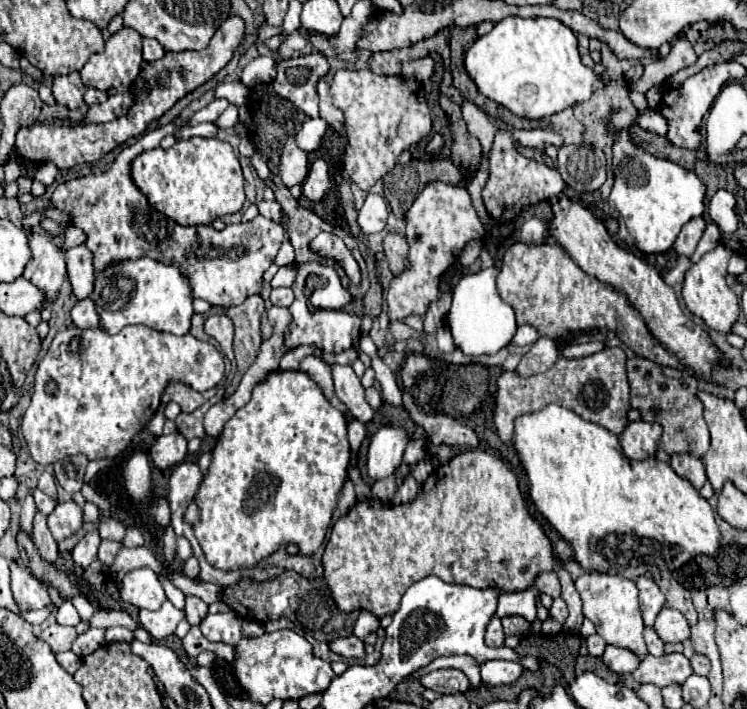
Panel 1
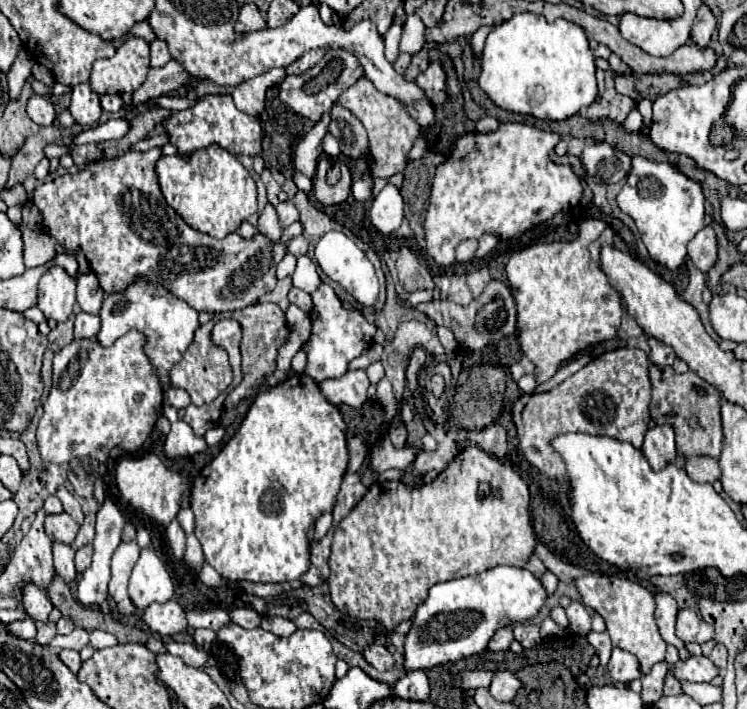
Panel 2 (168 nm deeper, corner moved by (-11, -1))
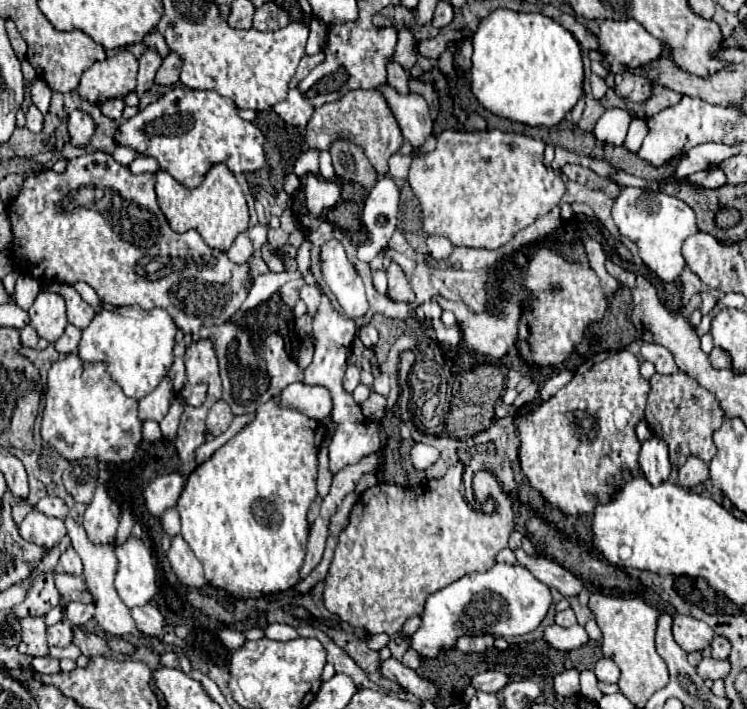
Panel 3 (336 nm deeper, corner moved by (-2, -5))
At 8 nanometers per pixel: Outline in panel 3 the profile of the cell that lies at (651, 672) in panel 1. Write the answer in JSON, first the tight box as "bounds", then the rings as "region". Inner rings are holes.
{"bounds":[696,658,730,680],"region":[[[702,658],[702,662],[696,666],[698,676],[702,676],[704,680],[718,680],[718,678],[726,678],[726,674],[730,672],[730,664],[728,660],[714,660],[714,658]]]}

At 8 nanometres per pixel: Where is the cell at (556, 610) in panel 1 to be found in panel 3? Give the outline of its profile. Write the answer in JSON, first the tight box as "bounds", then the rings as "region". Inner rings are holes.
{"bounds":[556,608,576,628],"region":[[[566,608],[566,610],[558,612],[558,614],[556,614],[556,624],[558,624],[558,626],[564,626],[564,628],[568,628],[568,626],[574,626],[574,624],[576,624],[574,610],[572,610],[572,608]]]}

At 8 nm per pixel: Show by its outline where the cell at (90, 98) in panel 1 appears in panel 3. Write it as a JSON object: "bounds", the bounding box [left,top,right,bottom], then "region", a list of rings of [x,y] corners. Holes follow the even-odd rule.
{"bounds":[100,100,124,120],"region":[[[106,100],[102,106],[100,106],[102,114],[112,118],[112,120],[122,120],[122,110],[124,110],[124,102],[122,100]]]}

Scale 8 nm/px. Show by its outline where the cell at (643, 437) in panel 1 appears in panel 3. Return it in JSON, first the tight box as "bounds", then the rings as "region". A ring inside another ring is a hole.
{"bounds":[640,436,670,486],"region":[[[650,436],[646,442],[642,442],[640,470],[652,486],[658,486],[660,482],[664,482],[668,478],[668,474],[670,474],[668,446],[666,446],[666,442],[662,442],[662,438]]]}

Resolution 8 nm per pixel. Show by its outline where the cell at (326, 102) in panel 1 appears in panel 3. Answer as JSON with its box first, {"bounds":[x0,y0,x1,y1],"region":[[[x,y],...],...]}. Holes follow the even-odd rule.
{"bounds":[330,140,376,188],"region":[[[334,140],[330,146],[332,164],[338,176],[344,180],[352,180],[362,184],[364,188],[372,188],[376,182],[376,170],[368,162],[364,150],[348,140]]]}

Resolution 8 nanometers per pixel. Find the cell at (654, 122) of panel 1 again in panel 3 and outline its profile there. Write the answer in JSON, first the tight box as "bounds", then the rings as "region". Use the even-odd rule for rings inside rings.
{"bounds":[594,108,632,146],"region":[[[608,108],[594,128],[594,136],[602,142],[622,146],[632,116],[622,108]]]}

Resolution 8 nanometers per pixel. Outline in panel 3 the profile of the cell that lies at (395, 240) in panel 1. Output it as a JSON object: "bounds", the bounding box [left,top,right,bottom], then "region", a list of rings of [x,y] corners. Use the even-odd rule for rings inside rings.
{"bounds":[386,262,414,302],"region":[[[392,262],[386,268],[386,274],[388,274],[388,296],[394,302],[414,302],[414,290],[410,288],[406,274],[396,262]]]}

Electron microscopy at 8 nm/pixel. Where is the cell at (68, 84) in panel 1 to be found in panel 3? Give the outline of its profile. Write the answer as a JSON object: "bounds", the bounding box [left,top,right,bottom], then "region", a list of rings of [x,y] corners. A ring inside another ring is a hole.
{"bounds":[68,110,96,146],"region":[[[72,110],[68,114],[68,134],[70,134],[72,144],[86,146],[94,134],[94,128],[96,128],[96,124],[88,112]]]}

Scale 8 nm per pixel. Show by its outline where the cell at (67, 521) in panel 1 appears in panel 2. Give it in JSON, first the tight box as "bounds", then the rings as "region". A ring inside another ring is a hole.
{"bounds":[45,512,79,544],"region":[[[63,512],[63,514],[57,514],[57,516],[47,516],[45,518],[45,530],[47,530],[47,536],[53,542],[71,544],[75,540],[79,526],[75,524],[75,520],[69,514]]]}

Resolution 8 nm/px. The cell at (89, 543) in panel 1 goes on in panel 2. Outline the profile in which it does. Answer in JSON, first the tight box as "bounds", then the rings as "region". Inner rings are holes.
{"bounds":[75,544,93,574],"region":[[[91,544],[81,546],[81,548],[77,550],[77,554],[75,554],[75,566],[77,566],[77,572],[79,572],[79,574],[85,572],[85,570],[91,566],[91,554],[93,554]]]}

